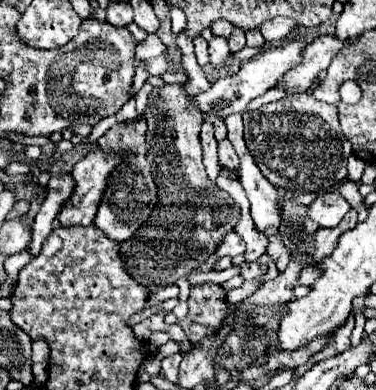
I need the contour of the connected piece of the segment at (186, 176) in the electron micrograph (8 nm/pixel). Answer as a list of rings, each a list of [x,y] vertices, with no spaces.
[[[185,83],[153,87],[143,117],[147,121],[147,161],[151,163],[151,173],[157,185],[157,205],[149,221],[145,221],[131,239],[121,243],[121,253],[125,257],[125,263],[129,265],[129,273],[133,273],[133,277],[143,285],[157,289],[171,285],[179,277],[197,269],[217,249],[221,237],[229,233],[237,223],[237,203],[231,201],[231,197],[221,191],[213,181],[207,179],[199,143],[203,117],[195,107],[193,95],[185,91]]]

